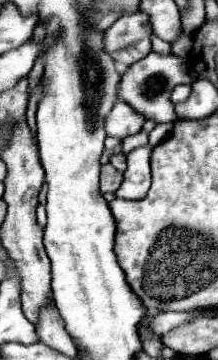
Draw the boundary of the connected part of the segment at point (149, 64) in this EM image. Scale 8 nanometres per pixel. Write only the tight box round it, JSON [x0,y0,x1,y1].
[118,52,196,124]

